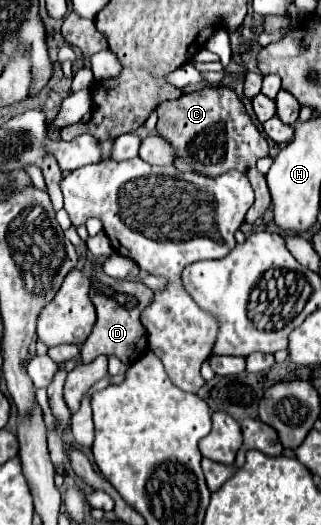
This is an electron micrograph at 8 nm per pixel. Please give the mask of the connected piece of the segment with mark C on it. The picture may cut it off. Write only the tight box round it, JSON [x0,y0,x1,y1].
[156,88,270,224]

